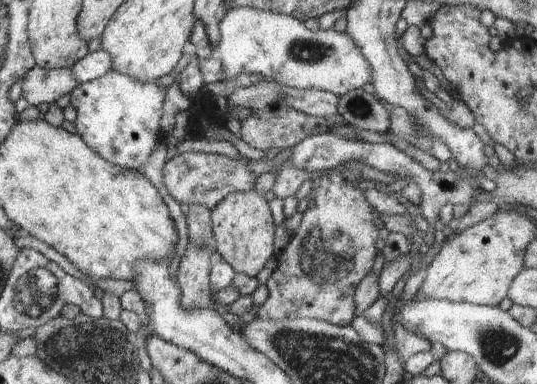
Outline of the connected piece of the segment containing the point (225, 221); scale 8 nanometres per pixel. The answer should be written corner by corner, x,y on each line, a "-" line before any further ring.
255,190
229,193
212,209
211,218
216,251
235,273
241,272
255,278
275,252
273,235
276,228
263,194

